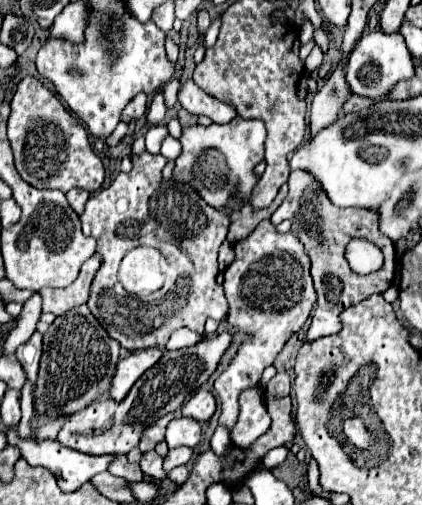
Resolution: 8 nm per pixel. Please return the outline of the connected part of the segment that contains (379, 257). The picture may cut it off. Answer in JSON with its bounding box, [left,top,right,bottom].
[345,238,383,274]

